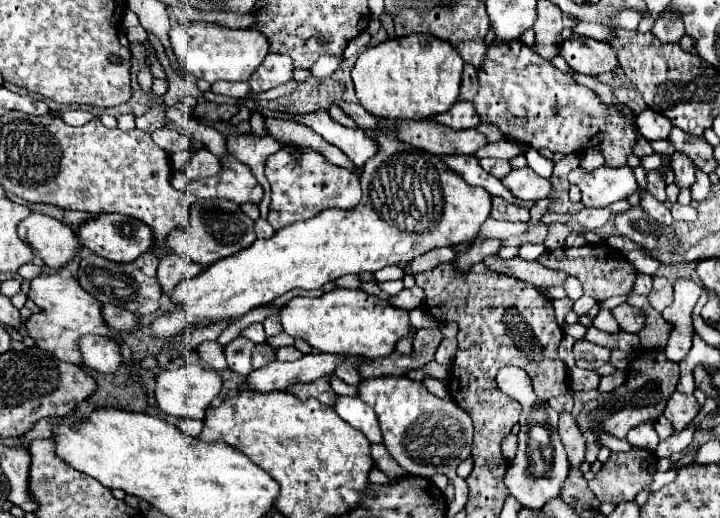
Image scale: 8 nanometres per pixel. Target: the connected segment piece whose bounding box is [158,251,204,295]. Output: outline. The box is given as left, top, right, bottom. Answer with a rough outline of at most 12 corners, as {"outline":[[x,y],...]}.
{"outline":[[168,251],[160,257],[158,283],[168,295],[204,267]]}

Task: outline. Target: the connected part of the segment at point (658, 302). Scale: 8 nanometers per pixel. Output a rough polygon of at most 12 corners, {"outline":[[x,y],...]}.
{"outline":[[652,275],[648,301],[656,311],[672,305],[670,281]]}

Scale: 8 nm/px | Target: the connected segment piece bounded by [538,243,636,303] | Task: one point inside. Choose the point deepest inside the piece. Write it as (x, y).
(604, 272)

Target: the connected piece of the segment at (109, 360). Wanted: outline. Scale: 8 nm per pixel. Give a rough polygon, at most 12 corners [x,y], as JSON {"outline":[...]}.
{"outline":[[82,335],[84,365],[114,373],[122,363],[120,345],[110,337]]}

